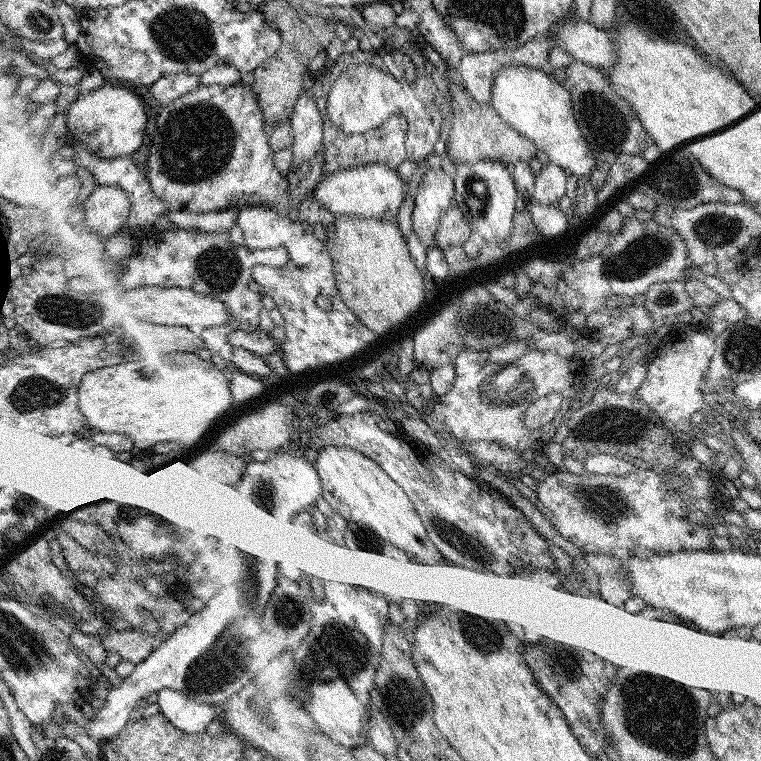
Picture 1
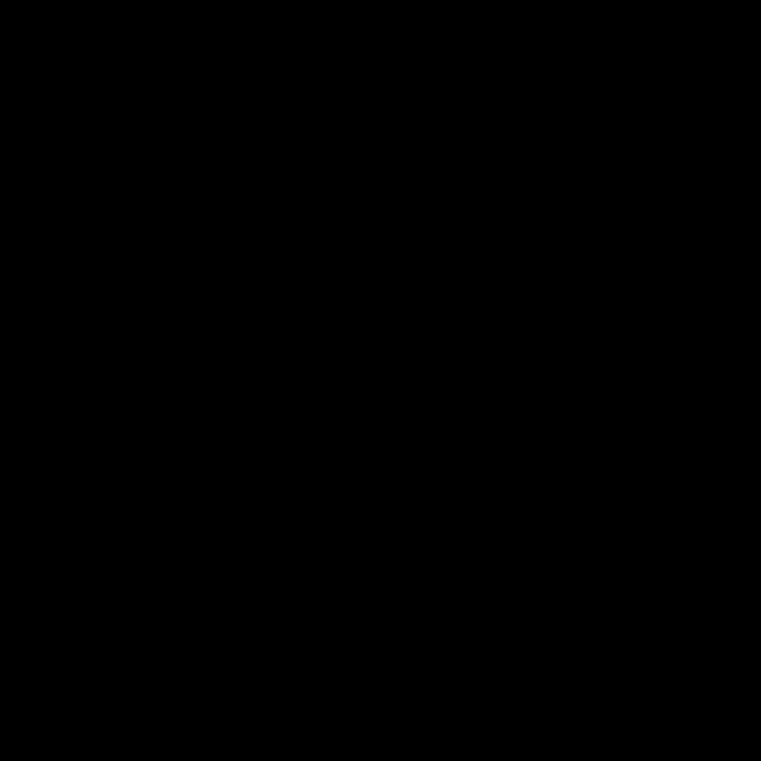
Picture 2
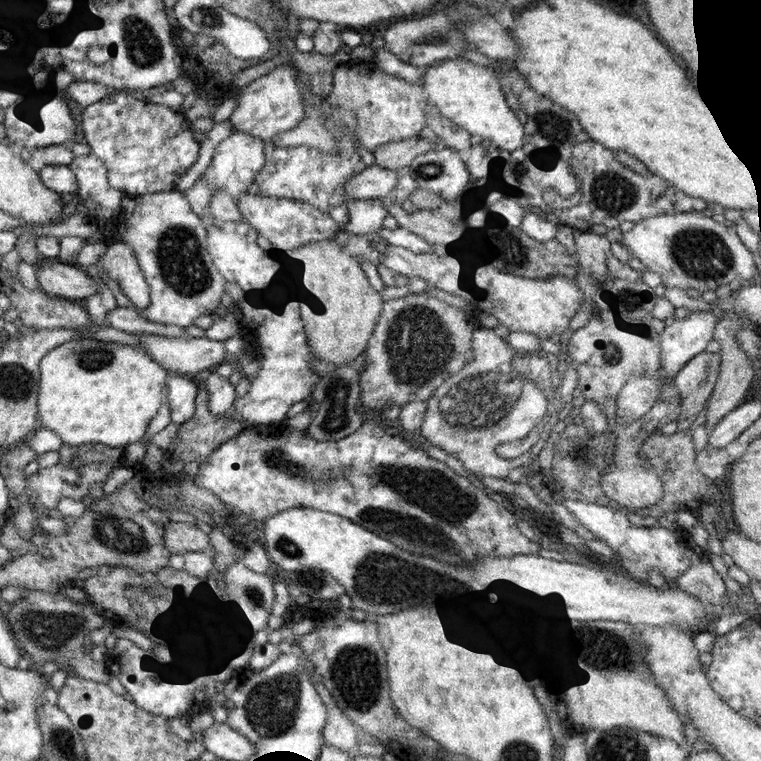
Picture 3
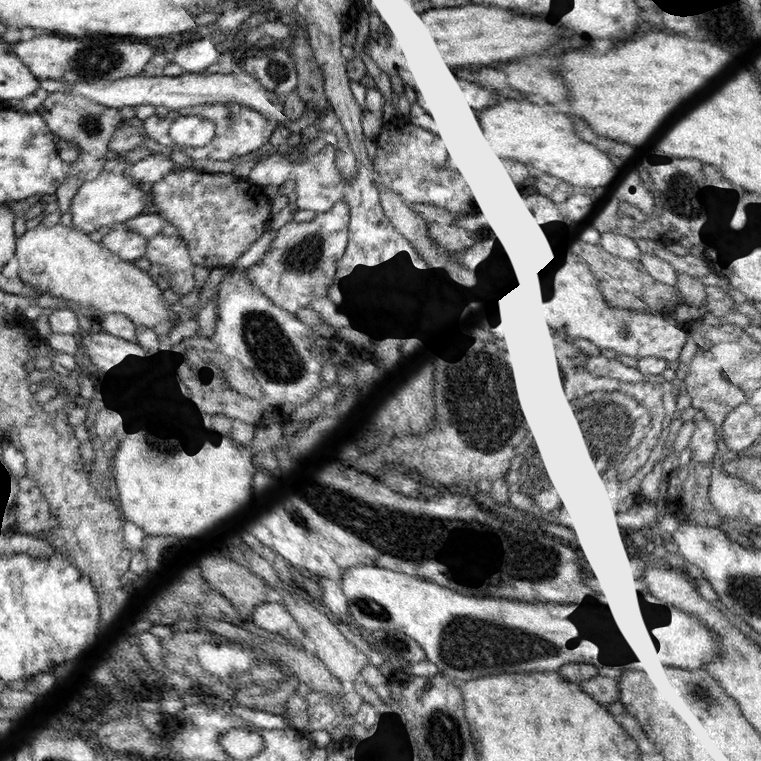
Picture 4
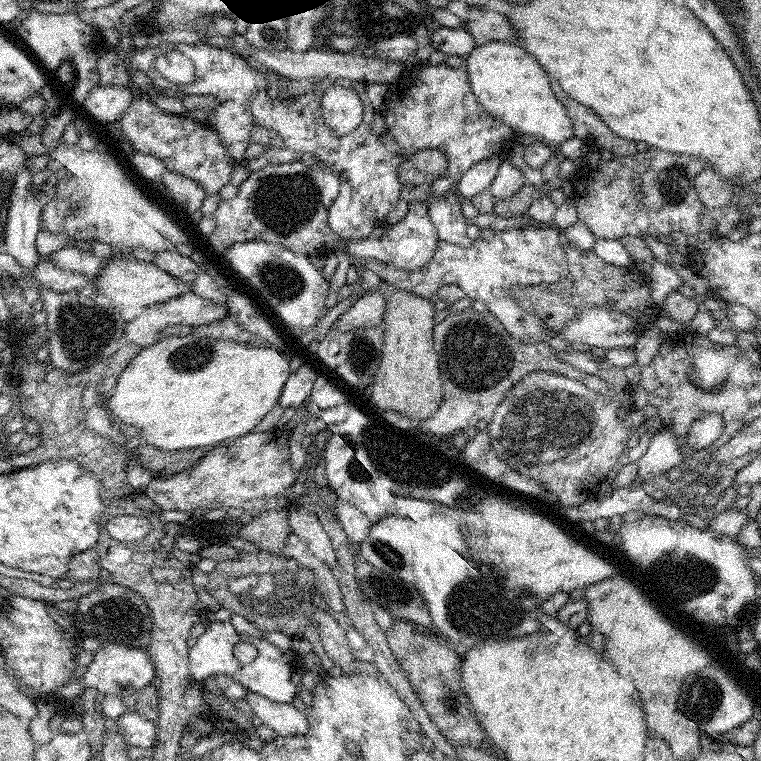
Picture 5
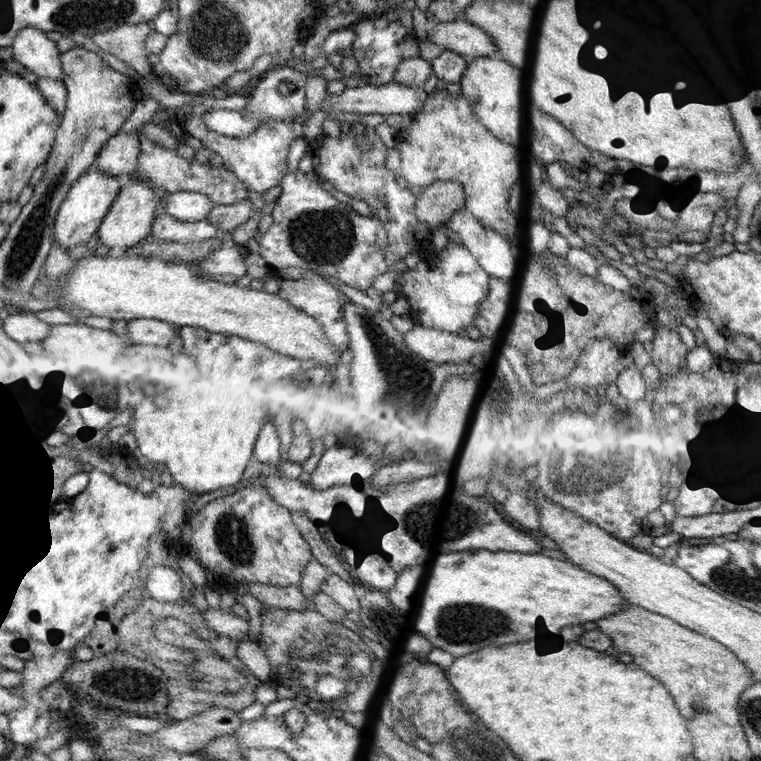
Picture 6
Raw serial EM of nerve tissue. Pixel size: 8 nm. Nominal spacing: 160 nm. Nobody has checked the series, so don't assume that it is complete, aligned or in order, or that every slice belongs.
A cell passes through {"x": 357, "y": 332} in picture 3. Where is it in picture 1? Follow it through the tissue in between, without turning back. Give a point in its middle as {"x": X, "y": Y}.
{"x": 378, "y": 284}

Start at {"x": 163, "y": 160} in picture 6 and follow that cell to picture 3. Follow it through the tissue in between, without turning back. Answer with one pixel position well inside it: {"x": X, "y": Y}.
{"x": 147, "y": 147}

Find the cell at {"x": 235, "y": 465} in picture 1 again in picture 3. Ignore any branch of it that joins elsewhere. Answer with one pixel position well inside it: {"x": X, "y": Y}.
{"x": 180, "y": 538}

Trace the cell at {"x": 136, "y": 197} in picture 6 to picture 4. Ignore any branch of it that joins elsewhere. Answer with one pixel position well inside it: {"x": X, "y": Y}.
{"x": 129, "y": 246}

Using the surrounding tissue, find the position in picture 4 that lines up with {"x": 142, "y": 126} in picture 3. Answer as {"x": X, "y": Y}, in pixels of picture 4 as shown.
{"x": 226, "y": 200}

